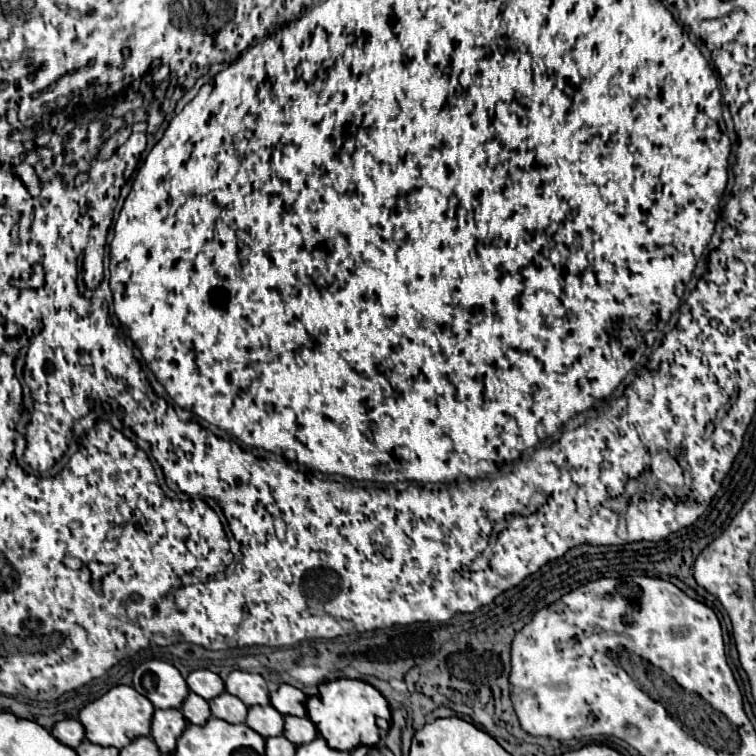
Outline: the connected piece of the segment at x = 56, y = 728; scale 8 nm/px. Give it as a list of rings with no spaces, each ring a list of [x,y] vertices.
[[[63,719],[53,725],[51,735],[59,739],[63,745],[77,749],[79,743],[85,739],[85,729],[77,719]]]

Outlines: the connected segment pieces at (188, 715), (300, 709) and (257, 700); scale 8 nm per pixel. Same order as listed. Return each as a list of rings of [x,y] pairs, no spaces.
[[[189,693],[189,697],[185,699],[185,703],[181,707],[181,713],[185,715],[185,719],[189,723],[195,723],[195,725],[205,725],[207,719],[211,717],[209,703],[205,699],[201,699],[199,695],[195,695],[195,693]]]
[[[279,685],[279,689],[275,693],[271,693],[271,705],[281,713],[281,715],[297,715],[297,717],[305,717],[307,709],[305,709],[305,693],[299,691],[293,685]]]
[[[231,671],[227,681],[225,681],[225,689],[239,697],[247,707],[251,705],[267,705],[269,703],[269,689],[267,683],[261,675],[257,673],[249,673],[249,671]]]

